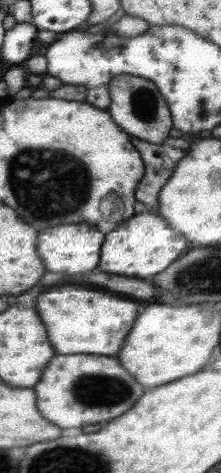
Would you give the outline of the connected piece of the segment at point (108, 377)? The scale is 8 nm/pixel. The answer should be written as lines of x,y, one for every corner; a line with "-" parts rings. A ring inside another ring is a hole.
57,354
46,365
41,381
33,386
38,396
39,410
46,419
62,429
112,420
130,410
144,394
138,380
128,372
116,356

